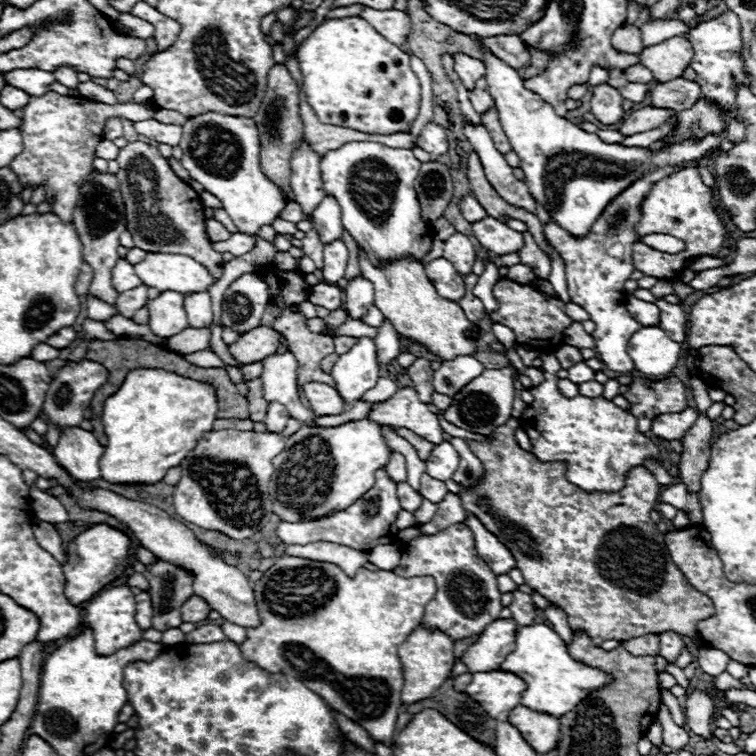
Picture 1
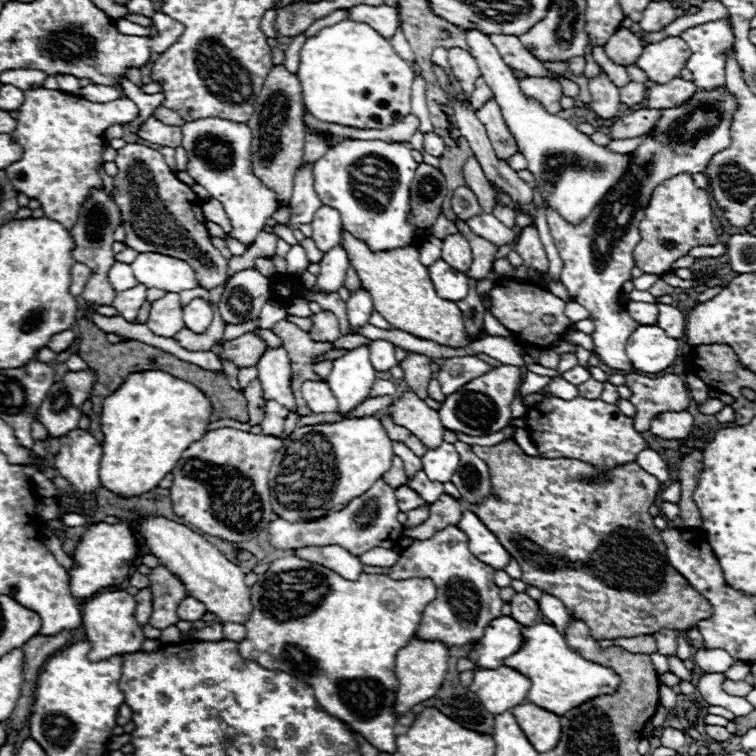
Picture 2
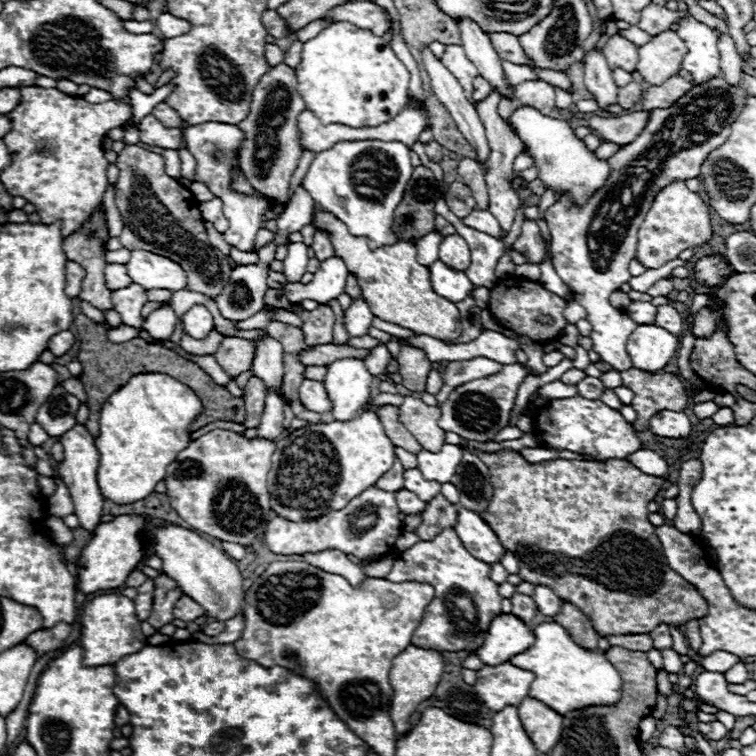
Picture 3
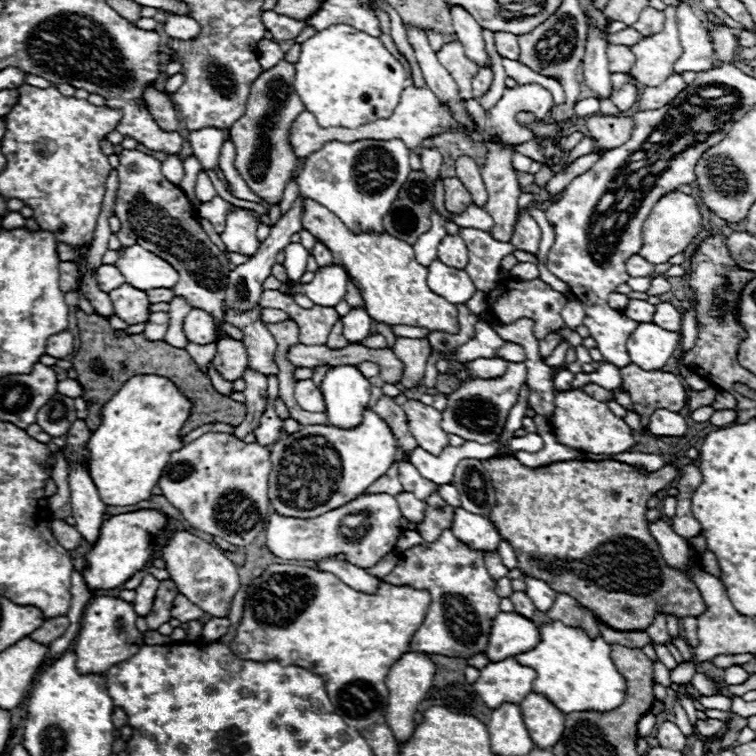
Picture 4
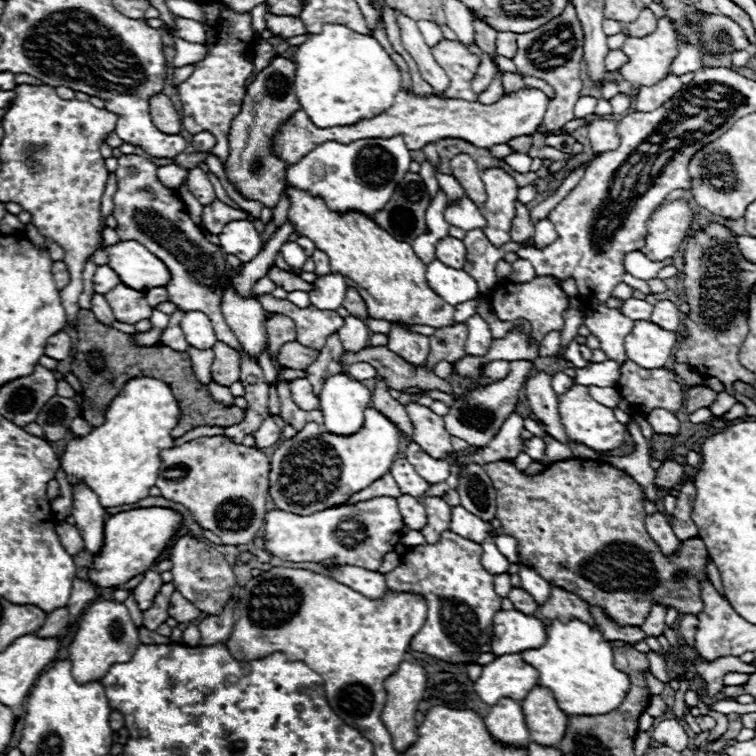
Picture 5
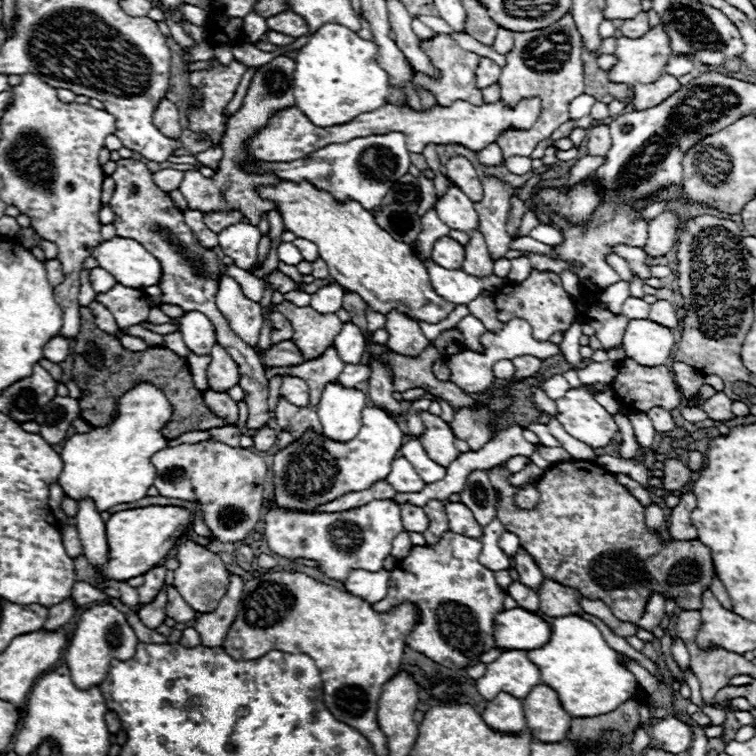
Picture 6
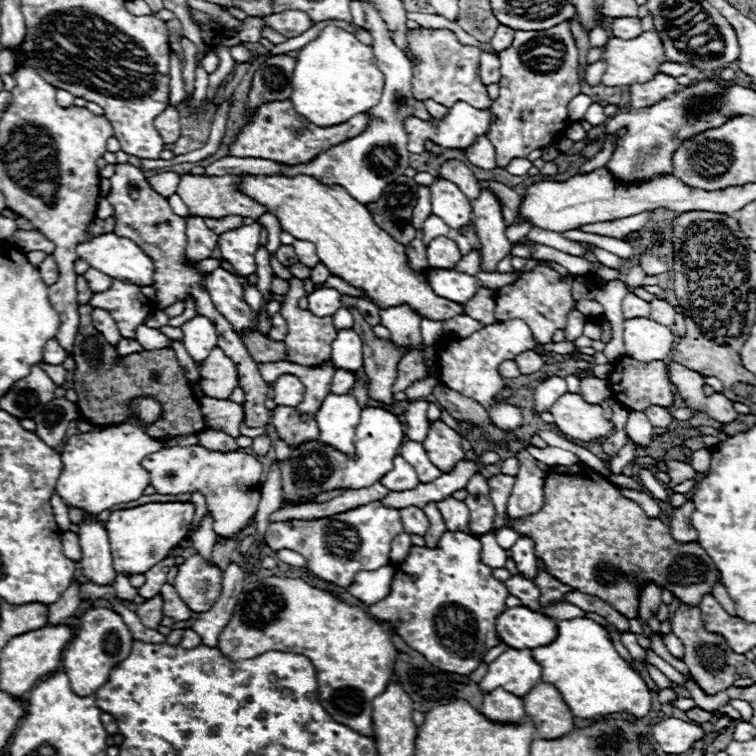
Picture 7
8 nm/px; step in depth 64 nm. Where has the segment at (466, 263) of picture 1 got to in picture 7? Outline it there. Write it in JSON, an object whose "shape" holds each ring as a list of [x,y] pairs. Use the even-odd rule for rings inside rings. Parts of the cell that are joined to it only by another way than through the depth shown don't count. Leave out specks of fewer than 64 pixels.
{"shape":[[[444,236],[432,240],[426,254],[428,254],[428,264],[432,268],[454,268],[462,260],[458,244]]]}

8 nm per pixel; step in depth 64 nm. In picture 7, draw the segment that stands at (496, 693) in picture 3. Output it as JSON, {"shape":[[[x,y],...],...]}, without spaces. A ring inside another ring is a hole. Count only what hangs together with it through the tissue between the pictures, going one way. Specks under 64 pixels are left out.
{"shape":[[[508,648],[494,662],[488,664],[488,674],[478,682],[478,688],[488,694],[496,688],[504,688],[514,696],[526,696],[540,680],[542,668],[530,656],[530,650]]]}

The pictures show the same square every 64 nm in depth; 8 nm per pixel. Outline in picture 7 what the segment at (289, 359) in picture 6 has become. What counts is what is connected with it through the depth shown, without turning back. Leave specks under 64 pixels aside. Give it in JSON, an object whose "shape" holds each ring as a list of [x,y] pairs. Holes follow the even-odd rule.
{"shape":[[[258,330],[248,336],[240,336],[240,338],[244,340],[244,344],[248,344],[248,350],[252,352],[252,356],[256,356],[256,362],[260,362],[260,364],[286,360],[286,344],[284,342],[274,342],[266,336],[262,336]]]}

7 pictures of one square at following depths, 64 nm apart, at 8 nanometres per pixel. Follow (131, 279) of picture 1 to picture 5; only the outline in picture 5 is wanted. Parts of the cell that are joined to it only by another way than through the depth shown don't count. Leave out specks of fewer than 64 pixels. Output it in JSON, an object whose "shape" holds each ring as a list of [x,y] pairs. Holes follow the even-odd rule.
{"shape":[[[98,266],[96,274],[94,274],[94,290],[100,294],[110,292],[112,288],[116,288],[120,284],[118,274],[110,268],[110,266]]]}

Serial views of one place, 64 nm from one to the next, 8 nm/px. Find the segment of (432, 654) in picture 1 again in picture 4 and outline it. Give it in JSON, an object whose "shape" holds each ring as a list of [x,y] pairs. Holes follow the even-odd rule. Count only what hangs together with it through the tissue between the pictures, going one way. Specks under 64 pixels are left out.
{"shape":[[[406,652],[404,656],[400,656],[400,660],[396,660],[392,672],[388,674],[390,698],[388,698],[386,720],[388,720],[388,726],[392,728],[398,742],[406,742],[414,734],[416,724],[412,720],[412,714],[416,712],[418,704],[426,698],[428,690],[432,688],[434,674],[436,674],[436,664],[422,652]]]}

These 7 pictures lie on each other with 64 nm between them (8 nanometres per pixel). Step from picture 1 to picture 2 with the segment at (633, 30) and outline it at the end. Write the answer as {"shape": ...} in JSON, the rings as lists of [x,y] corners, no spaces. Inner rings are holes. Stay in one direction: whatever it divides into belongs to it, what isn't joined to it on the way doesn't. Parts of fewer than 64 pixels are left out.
{"shape":[[[620,28],[612,34],[612,38],[606,44],[606,56],[622,66],[634,64],[638,60],[638,54],[634,54],[634,50],[642,50],[642,40],[638,36],[634,36],[630,30]]]}

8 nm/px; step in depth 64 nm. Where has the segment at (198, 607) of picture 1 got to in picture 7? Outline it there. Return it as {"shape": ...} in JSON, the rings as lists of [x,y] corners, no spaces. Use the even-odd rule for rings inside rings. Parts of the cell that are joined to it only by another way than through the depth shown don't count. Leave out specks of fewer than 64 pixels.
{"shape":[[[164,584],[160,588],[160,594],[164,596],[164,606],[162,606],[164,616],[174,618],[176,622],[182,622],[182,620],[190,620],[192,618],[194,612],[182,602],[182,598],[178,596],[178,592],[176,592],[176,588],[172,584]]]}

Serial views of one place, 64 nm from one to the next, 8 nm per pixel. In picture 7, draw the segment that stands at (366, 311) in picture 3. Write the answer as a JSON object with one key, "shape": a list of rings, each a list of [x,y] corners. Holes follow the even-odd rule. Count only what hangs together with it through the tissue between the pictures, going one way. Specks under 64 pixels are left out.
{"shape":[[[340,330],[336,340],[332,342],[332,360],[338,368],[352,368],[354,372],[358,372],[362,368],[362,340],[360,336],[352,330]]]}

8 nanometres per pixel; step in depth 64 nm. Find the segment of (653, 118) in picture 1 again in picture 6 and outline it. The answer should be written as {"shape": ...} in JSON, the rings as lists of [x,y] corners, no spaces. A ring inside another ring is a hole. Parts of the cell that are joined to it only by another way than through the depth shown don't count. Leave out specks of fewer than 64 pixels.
{"shape":[[[596,124],[588,130],[586,150],[592,156],[604,156],[612,148],[612,136],[608,124]]]}

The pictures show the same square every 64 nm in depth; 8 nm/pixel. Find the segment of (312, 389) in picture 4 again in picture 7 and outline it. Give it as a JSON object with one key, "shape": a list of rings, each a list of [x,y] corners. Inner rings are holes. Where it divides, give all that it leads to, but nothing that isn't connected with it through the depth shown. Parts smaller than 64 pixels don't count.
{"shape":[[[284,374],[274,382],[274,402],[278,406],[300,404],[304,400],[304,392],[306,392],[304,384],[292,374]]]}

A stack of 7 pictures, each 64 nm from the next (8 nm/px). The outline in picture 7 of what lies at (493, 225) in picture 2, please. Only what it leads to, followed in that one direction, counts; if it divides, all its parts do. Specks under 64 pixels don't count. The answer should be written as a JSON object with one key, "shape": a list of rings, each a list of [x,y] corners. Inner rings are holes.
{"shape":[[[448,180],[430,184],[432,188],[432,214],[442,218],[450,228],[462,230],[472,224],[472,204],[460,188]]]}

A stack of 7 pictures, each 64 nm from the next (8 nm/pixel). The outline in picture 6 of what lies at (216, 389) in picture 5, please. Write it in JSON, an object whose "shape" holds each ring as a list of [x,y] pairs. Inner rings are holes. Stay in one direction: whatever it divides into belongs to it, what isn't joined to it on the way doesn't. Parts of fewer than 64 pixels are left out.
{"shape":[[[208,388],[204,392],[204,400],[206,400],[208,408],[212,408],[216,412],[216,416],[224,416],[224,420],[228,420],[228,424],[238,422],[238,406],[228,396],[228,392],[214,392]]]}

